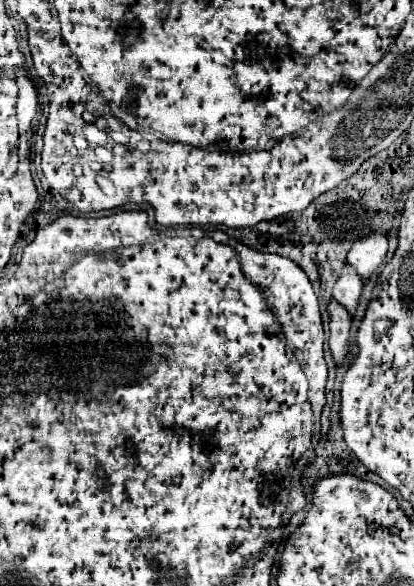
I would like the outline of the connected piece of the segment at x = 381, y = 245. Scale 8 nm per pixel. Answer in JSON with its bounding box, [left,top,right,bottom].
[347,233,387,279]

